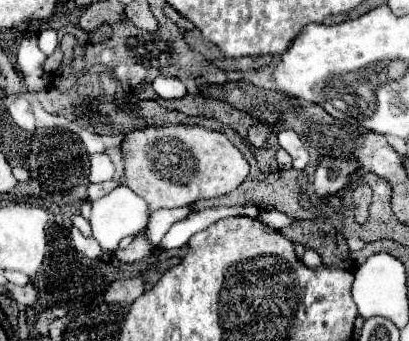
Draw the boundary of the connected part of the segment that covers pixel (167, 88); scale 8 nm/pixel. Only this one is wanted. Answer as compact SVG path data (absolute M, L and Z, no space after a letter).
M158 76L154 82L154 92L160 98L182 98L186 96L186 86L178 80L178 78L166 78L166 76Z

